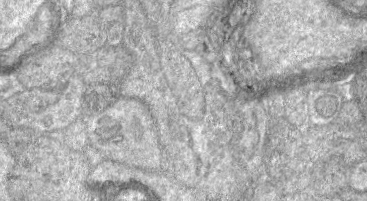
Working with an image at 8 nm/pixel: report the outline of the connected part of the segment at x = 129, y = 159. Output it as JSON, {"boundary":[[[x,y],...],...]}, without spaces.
{"boundary":[[[120,96],[102,112],[84,118],[89,144],[99,150],[104,159],[147,171],[163,171],[163,152],[156,124],[142,101]]]}

